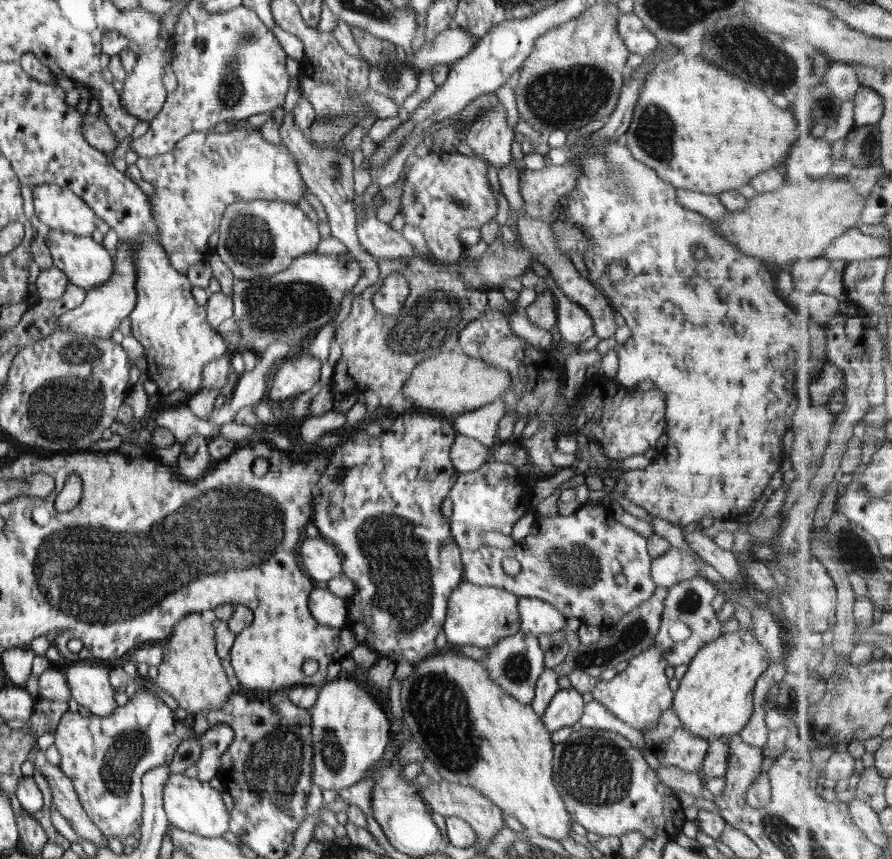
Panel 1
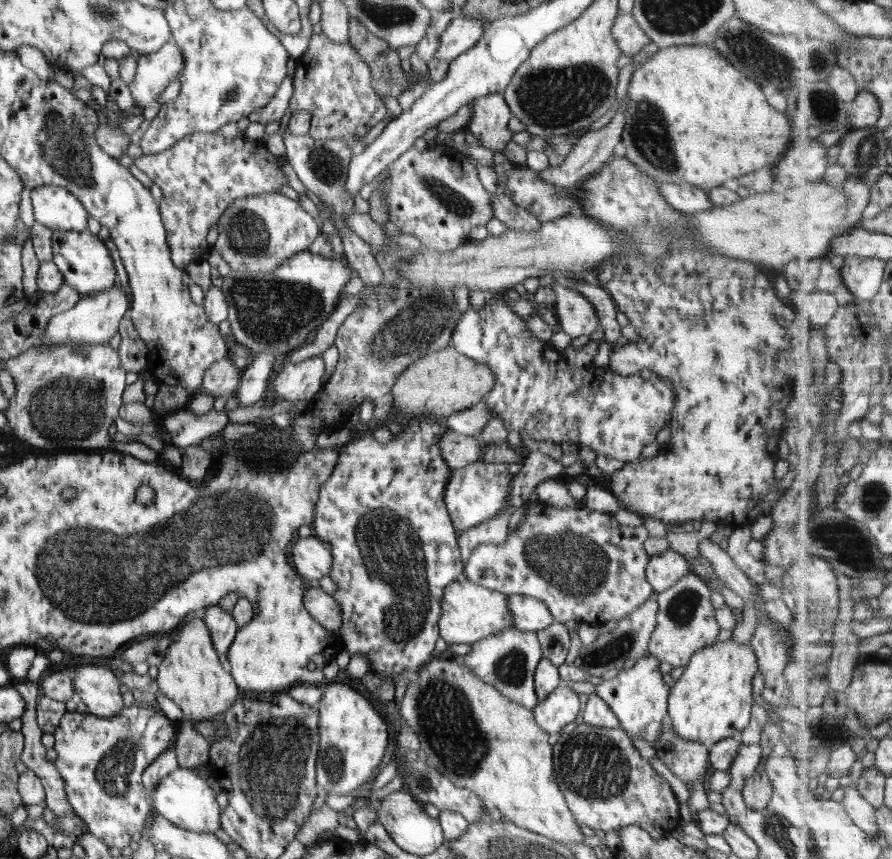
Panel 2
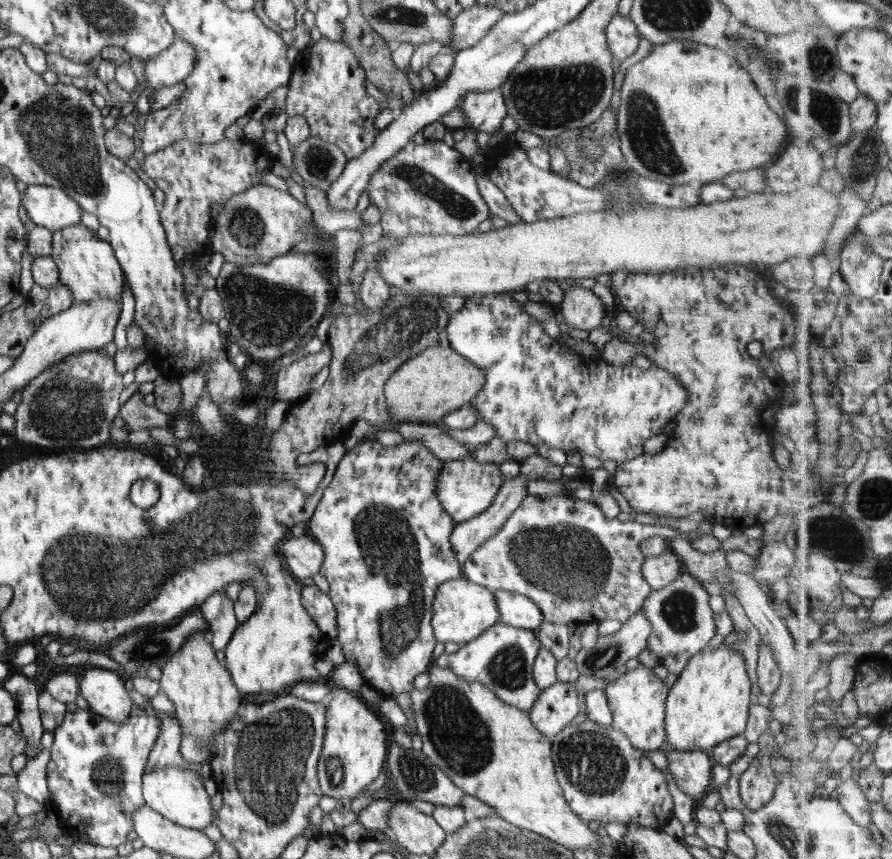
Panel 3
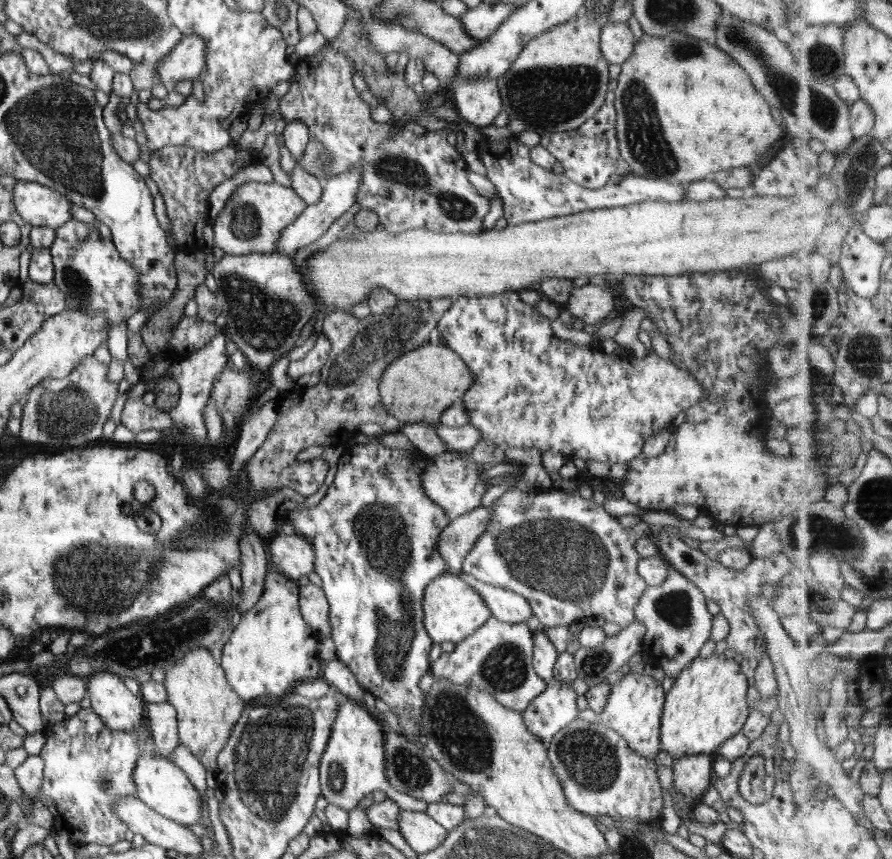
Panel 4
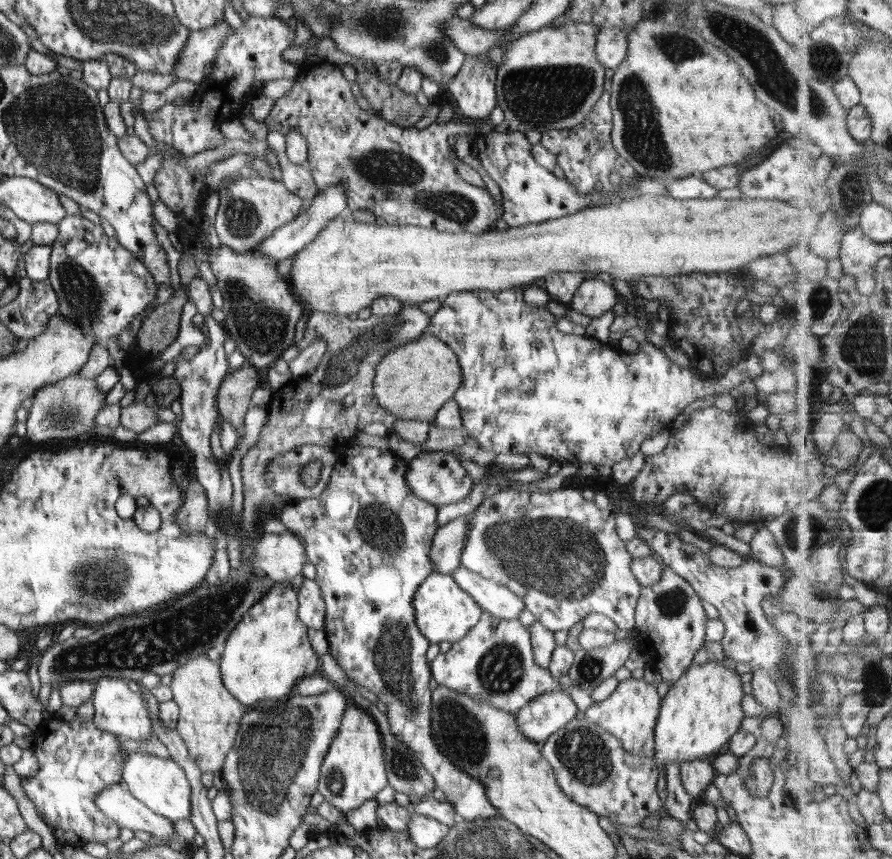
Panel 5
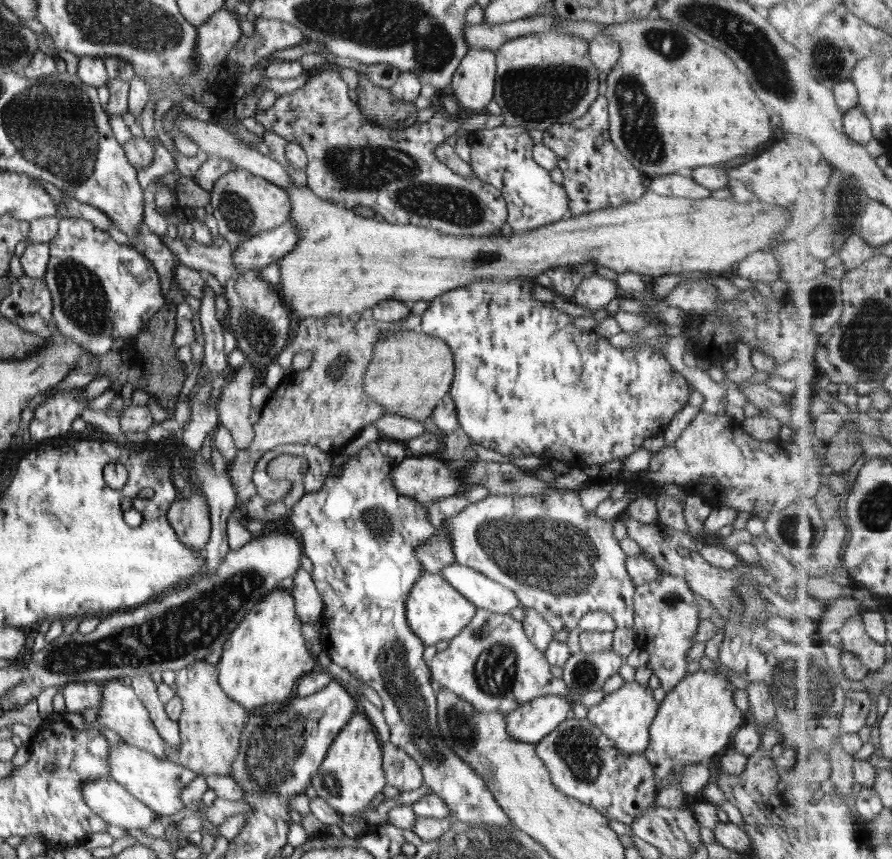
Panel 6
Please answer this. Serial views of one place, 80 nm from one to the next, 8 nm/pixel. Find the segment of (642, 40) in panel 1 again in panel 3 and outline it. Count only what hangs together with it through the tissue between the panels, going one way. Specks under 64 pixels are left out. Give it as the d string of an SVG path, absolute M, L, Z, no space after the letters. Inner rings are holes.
M620 14L614 15L605 28L606 42L614 61L623 62L632 56L640 44L640 35L633 19Z

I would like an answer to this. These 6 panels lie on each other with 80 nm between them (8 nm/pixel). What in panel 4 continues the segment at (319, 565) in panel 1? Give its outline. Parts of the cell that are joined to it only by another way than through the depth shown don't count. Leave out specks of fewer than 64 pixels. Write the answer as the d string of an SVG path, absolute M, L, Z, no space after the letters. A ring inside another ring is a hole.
M277 532L270 538L266 549L270 565L276 573L282 573L290 580L298 580L301 576L309 576L314 572L314 549L300 535L288 536Z

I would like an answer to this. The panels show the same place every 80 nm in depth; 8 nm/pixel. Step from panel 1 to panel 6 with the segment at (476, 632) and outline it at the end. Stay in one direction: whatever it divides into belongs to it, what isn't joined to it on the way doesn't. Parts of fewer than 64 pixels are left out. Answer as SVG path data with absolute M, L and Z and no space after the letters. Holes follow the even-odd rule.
M422 572L414 582L406 600L406 622L424 646L438 644L440 640L451 641L476 616L476 606L456 589L444 575Z

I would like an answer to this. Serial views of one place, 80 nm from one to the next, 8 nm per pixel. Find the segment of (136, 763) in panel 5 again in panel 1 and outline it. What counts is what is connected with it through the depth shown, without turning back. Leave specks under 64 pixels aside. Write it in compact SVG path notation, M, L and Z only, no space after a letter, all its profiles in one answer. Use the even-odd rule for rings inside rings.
M172 773L163 786L163 806L169 824L180 830L206 838L220 837L229 830L230 812L222 802L222 794L209 785L184 773Z

